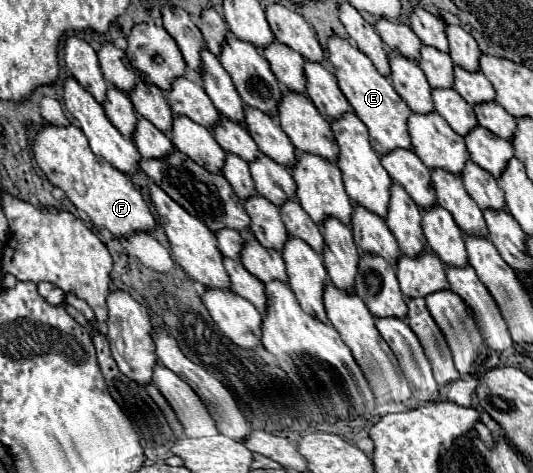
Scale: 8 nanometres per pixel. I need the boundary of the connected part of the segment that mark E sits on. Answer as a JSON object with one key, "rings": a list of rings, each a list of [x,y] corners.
{"rings":[[[337,36],[329,40],[329,60],[335,66],[335,78],[341,92],[349,100],[357,118],[369,128],[369,142],[373,150],[379,156],[385,156],[397,148],[413,150],[411,138],[407,132],[407,120],[411,116],[411,108],[395,92],[391,82],[377,72],[373,62],[363,52],[359,52],[349,40],[343,40]]]}

